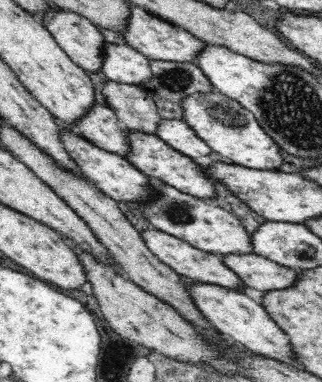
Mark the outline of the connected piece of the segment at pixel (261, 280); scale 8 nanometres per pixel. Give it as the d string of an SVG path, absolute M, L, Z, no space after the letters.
M255 252L219 256L239 276L244 287L253 287L259 291L287 289L296 282L299 273L295 268L279 265Z

